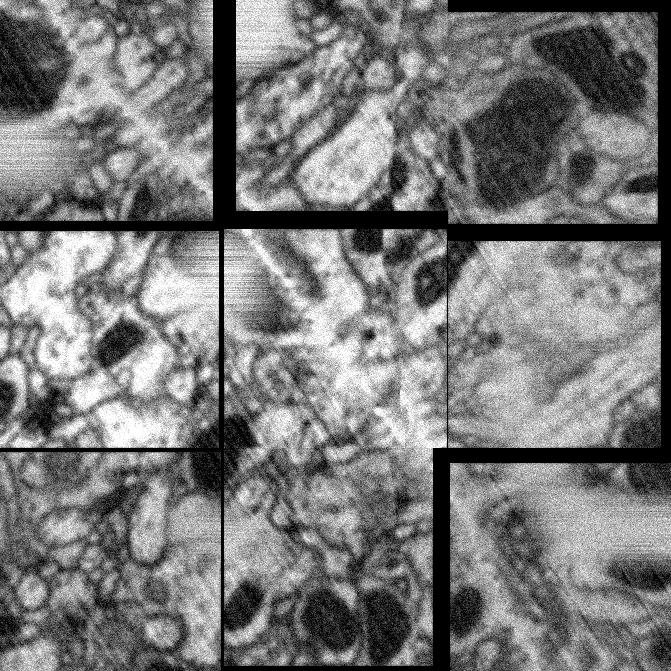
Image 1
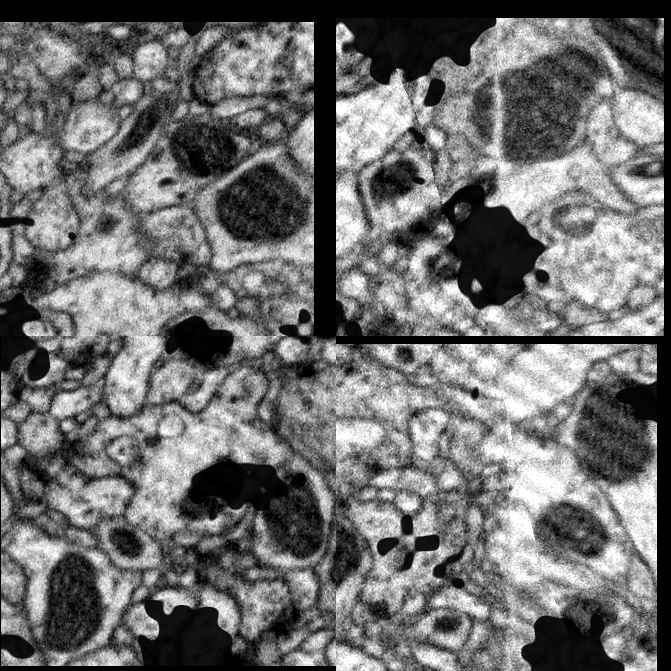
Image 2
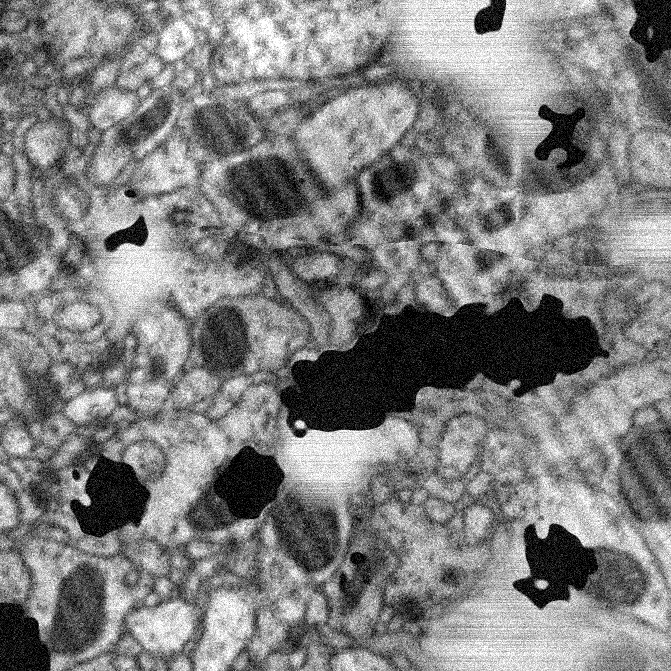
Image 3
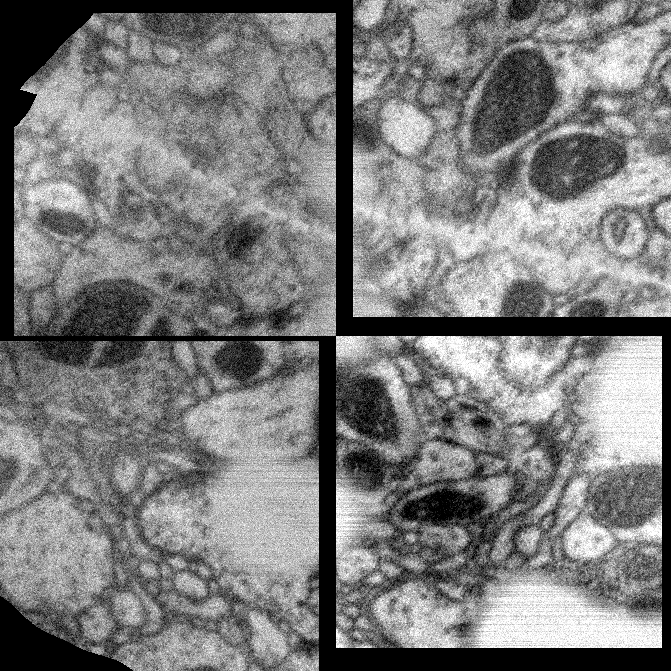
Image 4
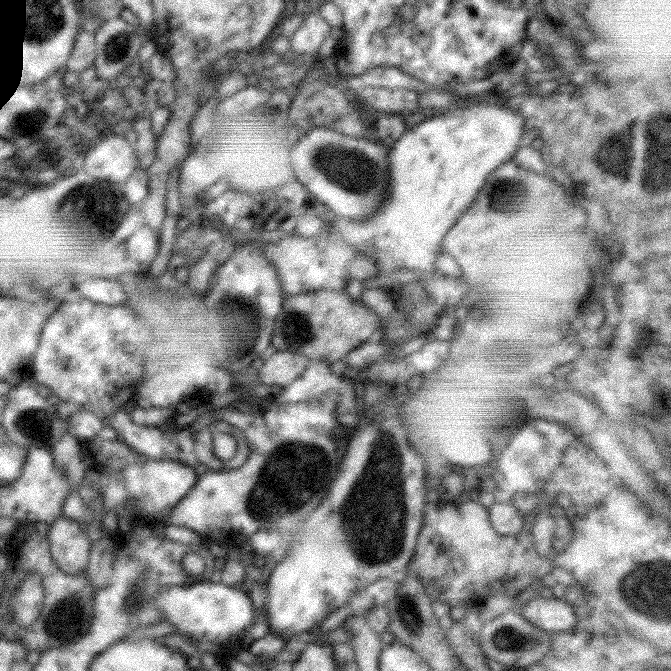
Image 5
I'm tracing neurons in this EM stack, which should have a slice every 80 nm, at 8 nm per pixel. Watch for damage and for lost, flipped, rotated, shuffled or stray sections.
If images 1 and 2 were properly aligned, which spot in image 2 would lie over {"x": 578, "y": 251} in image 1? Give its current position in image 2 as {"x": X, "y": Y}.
{"x": 589, "y": 217}

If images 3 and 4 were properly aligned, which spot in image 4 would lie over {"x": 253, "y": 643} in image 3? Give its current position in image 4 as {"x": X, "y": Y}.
{"x": 623, "y": 21}

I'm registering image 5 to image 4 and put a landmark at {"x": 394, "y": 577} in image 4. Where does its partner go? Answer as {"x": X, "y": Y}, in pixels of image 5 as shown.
{"x": 266, "y": 38}

